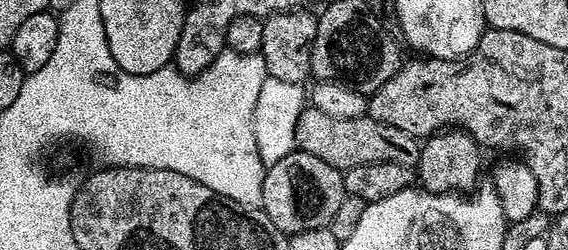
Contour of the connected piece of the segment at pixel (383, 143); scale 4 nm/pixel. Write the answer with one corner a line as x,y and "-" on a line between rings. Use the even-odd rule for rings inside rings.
312,106
305,108
298,122
297,146
312,153
312,157
320,157
320,161
328,161
328,165
337,167
343,173
356,165
369,163
414,167
420,150
419,140
404,133
404,129
396,129
396,125
384,125
384,121
376,121
367,114
343,119
328,117
328,113
320,113
320,109

